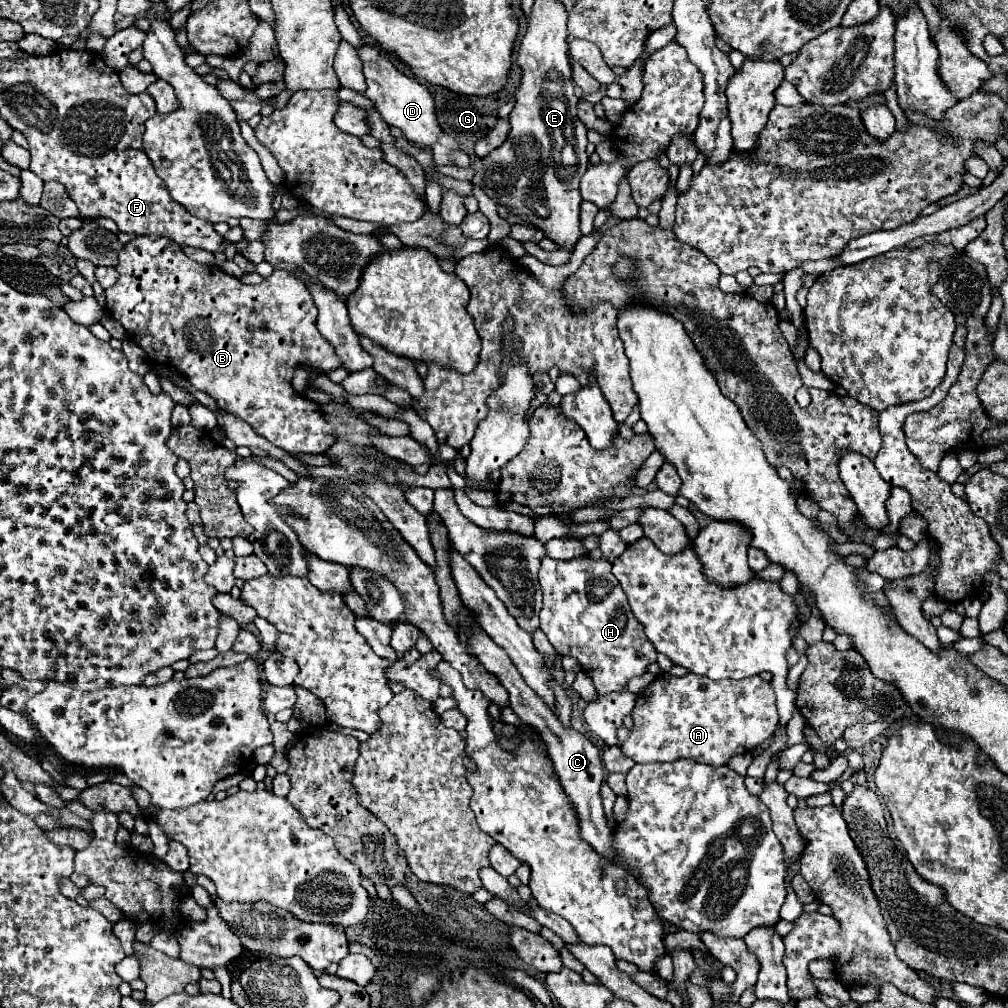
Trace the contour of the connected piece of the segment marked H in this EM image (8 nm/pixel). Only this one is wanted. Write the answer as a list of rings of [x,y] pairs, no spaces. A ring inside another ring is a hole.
[[[545,556],[541,560],[539,584],[543,590],[543,608],[539,614],[541,630],[547,634],[549,642],[553,644],[559,656],[571,656],[579,660],[583,672],[593,680],[593,686],[601,696],[615,690],[627,690],[627,682],[631,678],[643,676],[647,672],[647,666],[655,662],[657,650],[653,648],[653,644],[649,644],[645,628],[637,624],[637,618],[629,608],[627,596],[611,572],[611,562],[603,558],[593,560],[589,556],[573,560],[553,560]]]

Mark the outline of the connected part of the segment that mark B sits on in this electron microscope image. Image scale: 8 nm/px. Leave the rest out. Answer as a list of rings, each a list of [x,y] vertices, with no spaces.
[[[135,236],[131,242],[127,242],[123,246],[123,250],[119,252],[119,264],[115,266],[119,272],[119,280],[117,284],[107,290],[107,312],[133,336],[133,340],[145,350],[145,354],[153,360],[153,362],[161,362],[161,364],[173,364],[181,374],[185,374],[189,378],[189,382],[201,390],[207,392],[221,410],[225,412],[233,412],[235,416],[239,416],[241,420],[245,420],[259,436],[265,436],[265,440],[269,440],[273,446],[283,448],[285,452],[303,452],[303,454],[319,454],[325,448],[329,448],[333,444],[333,436],[331,436],[331,426],[325,422],[323,418],[323,410],[319,408],[319,404],[303,398],[301,394],[297,394],[291,386],[291,378],[295,374],[295,370],[299,366],[311,366],[315,370],[335,370],[341,366],[341,360],[337,360],[337,352],[333,352],[333,346],[321,336],[321,332],[317,332],[317,308],[313,304],[313,298],[309,296],[309,290],[305,288],[305,284],[295,278],[291,272],[287,270],[275,270],[269,278],[265,278],[261,284],[255,286],[247,286],[243,284],[239,278],[225,274],[221,268],[217,266],[205,266],[199,262],[193,262],[191,258],[187,258],[181,250],[179,244],[173,244],[173,240],[165,240],[163,236]]]

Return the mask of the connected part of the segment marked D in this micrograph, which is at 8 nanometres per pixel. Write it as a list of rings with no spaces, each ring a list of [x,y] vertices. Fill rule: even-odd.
[[[371,46],[361,48],[359,58],[363,60],[363,74],[367,80],[365,94],[367,94],[367,98],[371,98],[375,102],[381,118],[389,126],[397,126],[405,134],[405,138],[411,144],[415,144],[417,148],[431,150],[439,142],[443,128],[437,122],[437,112],[435,112],[435,104],[433,104],[429,90],[423,84],[419,84],[415,78],[409,78],[403,72],[399,72],[397,66],[387,56],[383,56],[379,50],[375,50]]]

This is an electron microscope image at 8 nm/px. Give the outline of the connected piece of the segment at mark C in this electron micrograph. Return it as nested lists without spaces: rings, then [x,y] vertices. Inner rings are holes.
[[[479,630],[477,634],[473,634],[473,640],[471,640],[471,650],[473,654],[479,658],[479,662],[489,670],[493,672],[499,682],[507,688],[509,692],[509,702],[511,702],[511,708],[513,712],[525,720],[527,724],[531,724],[533,728],[537,728],[543,736],[543,740],[547,742],[547,748],[549,748],[549,756],[555,764],[555,770],[561,778],[561,784],[565,788],[565,792],[569,794],[569,798],[575,802],[577,806],[577,814],[579,814],[579,820],[581,820],[581,836],[585,836],[585,840],[601,854],[605,852],[605,856],[609,856],[609,840],[613,838],[613,832],[611,828],[607,826],[607,818],[605,818],[605,812],[603,812],[603,804],[601,804],[601,794],[599,794],[599,788],[603,784],[603,766],[601,766],[601,756],[599,756],[599,750],[593,746],[593,742],[579,734],[577,730],[573,728],[565,728],[553,714],[551,710],[543,704],[543,700],[523,682],[521,674],[517,672],[517,668],[513,666],[513,662],[509,660],[509,656],[497,646],[493,644],[493,640],[489,640],[489,636]]]

